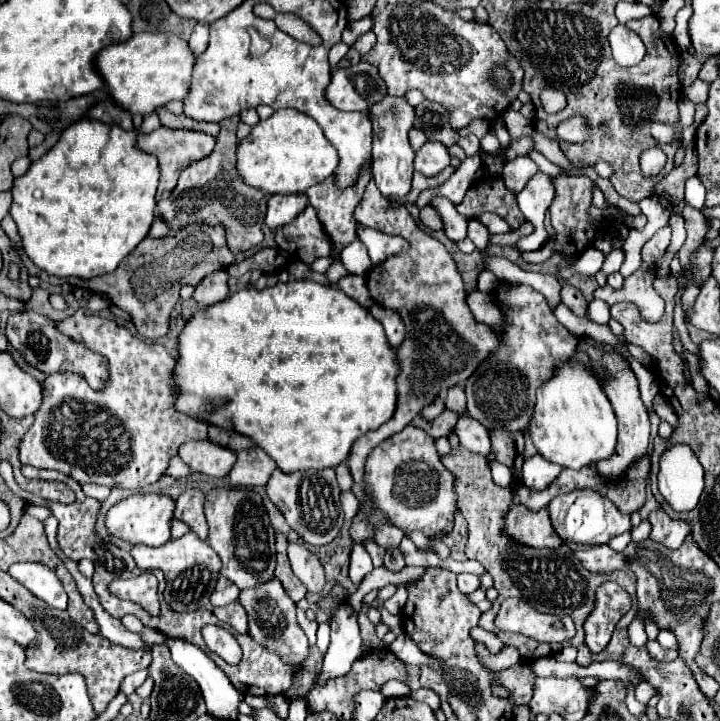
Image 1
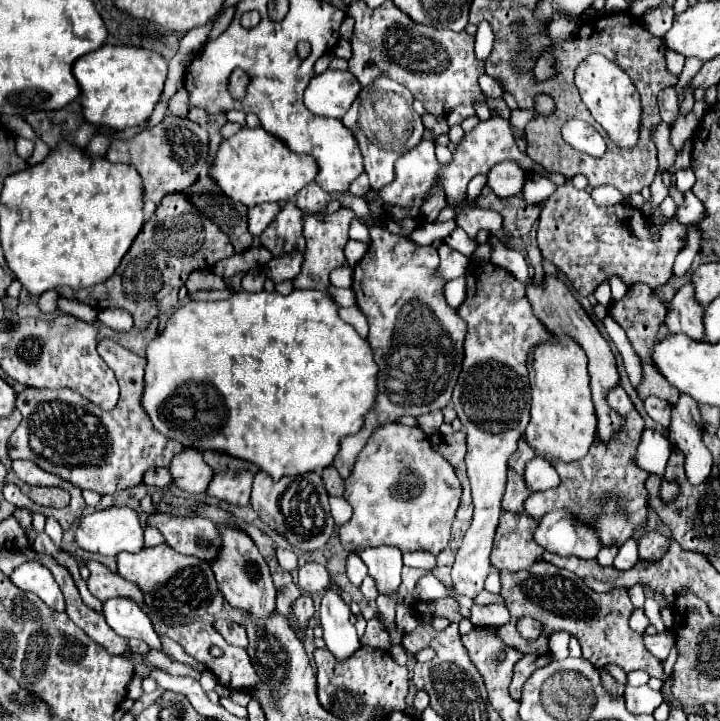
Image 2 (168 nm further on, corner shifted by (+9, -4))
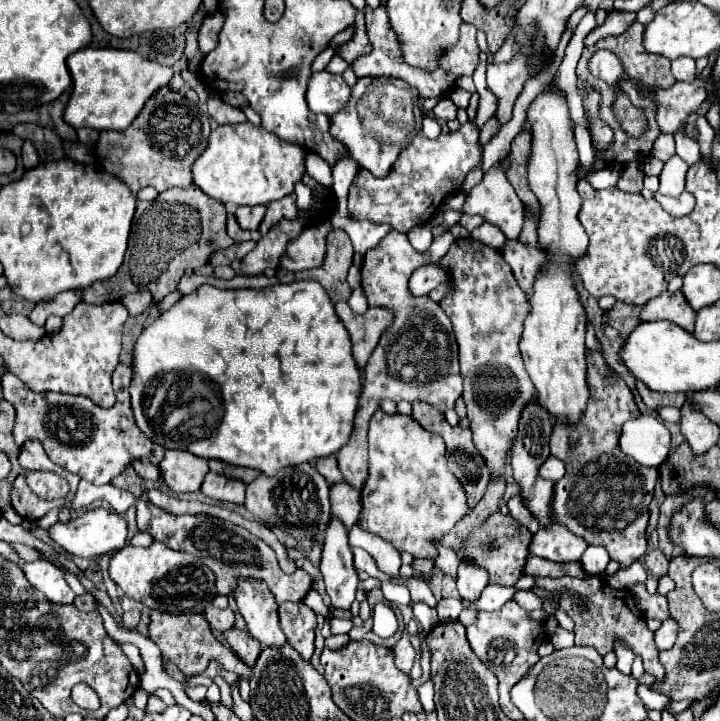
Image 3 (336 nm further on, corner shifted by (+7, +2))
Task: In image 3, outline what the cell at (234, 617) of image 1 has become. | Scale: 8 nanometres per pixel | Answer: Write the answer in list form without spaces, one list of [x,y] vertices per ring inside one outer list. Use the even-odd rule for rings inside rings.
[[[230,627],[228,631],[224,631],[224,637],[228,641],[228,645],[232,647],[232,651],[236,651],[236,655],[240,655],[240,659],[244,659],[246,665],[254,667],[258,653],[260,653],[260,643],[248,633],[248,631],[240,631],[236,627]]]

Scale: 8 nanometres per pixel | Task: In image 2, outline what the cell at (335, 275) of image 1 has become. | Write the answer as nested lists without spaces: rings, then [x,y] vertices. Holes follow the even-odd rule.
[[[340,267],[330,273],[330,283],[336,287],[350,287],[352,285],[352,269],[350,267]]]

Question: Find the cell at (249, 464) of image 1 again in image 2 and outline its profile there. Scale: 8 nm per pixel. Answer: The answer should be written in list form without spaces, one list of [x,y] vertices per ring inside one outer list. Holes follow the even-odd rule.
[[[228,471],[218,473],[210,481],[206,493],[210,497],[236,503],[236,505],[248,505],[250,501],[250,489],[252,489],[254,475],[248,471]]]

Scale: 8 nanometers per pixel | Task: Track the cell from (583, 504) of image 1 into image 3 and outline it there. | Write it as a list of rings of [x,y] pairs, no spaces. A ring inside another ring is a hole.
[[[550,523],[532,537],[530,553],[552,561],[579,561],[587,547],[586,539],[574,535],[568,527]]]

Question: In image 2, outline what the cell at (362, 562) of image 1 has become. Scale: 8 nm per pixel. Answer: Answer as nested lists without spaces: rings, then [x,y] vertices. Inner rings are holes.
[[[350,553],[350,557],[348,557],[346,573],[348,573],[348,577],[350,577],[350,581],[352,581],[354,585],[360,585],[360,583],[364,581],[364,577],[368,575],[368,571],[366,571],[366,567],[364,567],[364,561],[362,561],[360,557],[356,557],[354,553]]]

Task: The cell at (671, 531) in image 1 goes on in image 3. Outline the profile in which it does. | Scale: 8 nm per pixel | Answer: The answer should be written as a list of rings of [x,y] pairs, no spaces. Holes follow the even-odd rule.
[[[654,549],[650,553],[646,553],[644,557],[644,567],[652,573],[652,575],[666,575],[668,573],[668,559],[664,557],[664,553],[660,549]]]

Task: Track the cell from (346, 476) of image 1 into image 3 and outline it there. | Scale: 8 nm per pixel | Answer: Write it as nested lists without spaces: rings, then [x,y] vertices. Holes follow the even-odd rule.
[[[336,455],[326,457],[326,459],[318,459],[318,461],[316,461],[316,467],[318,467],[318,471],[324,475],[324,479],[328,479],[330,485],[334,485],[334,483],[344,483],[344,475],[342,475],[338,463],[336,463]]]

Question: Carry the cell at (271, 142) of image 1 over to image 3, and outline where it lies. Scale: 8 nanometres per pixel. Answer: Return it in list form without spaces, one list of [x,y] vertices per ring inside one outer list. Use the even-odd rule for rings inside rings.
[[[246,121],[214,129],[206,151],[192,167],[192,175],[194,183],[212,199],[220,199],[228,205],[266,205],[294,191],[294,185],[302,181],[306,173],[304,159],[306,151],[302,147],[290,145],[270,135],[264,127],[254,127]]]

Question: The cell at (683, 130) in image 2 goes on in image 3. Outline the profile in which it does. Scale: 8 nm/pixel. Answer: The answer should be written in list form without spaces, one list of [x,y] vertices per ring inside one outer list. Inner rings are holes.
[[[672,155],[660,173],[660,193],[666,197],[678,197],[684,191],[686,171],[688,165],[678,155]]]

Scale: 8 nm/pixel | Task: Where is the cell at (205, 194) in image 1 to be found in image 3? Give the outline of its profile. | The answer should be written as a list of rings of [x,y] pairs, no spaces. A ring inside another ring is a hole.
[[[232,213],[228,215],[228,235],[230,235],[236,243],[248,241],[248,239],[258,241],[258,237],[260,237],[260,233],[258,233],[258,231],[248,231],[248,229],[242,229],[242,227],[238,225],[238,221],[236,221],[236,217],[234,217]]]

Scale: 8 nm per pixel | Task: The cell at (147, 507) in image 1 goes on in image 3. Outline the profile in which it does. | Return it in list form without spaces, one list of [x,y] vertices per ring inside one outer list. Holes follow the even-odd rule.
[[[90,509],[84,515],[68,521],[68,523],[56,523],[50,529],[50,537],[68,553],[76,557],[92,559],[96,555],[104,555],[110,551],[116,551],[126,545],[128,541],[128,523],[124,517],[118,517],[118,513],[108,509]]]

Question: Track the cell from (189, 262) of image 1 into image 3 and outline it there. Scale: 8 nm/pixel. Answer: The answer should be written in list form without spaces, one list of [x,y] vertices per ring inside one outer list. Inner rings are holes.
[[[194,183],[186,189],[168,189],[164,193],[160,193],[154,201],[138,201],[136,207],[136,215],[132,221],[132,235],[130,235],[130,249],[126,251],[124,263],[118,269],[118,273],[106,281],[98,281],[86,289],[80,291],[82,301],[90,303],[90,305],[100,305],[100,297],[104,301],[120,301],[124,295],[128,293],[140,293],[140,291],[150,291],[154,301],[162,301],[168,293],[172,293],[178,283],[180,277],[184,275],[184,271],[188,267],[202,267],[204,263],[208,263],[210,255],[216,253],[218,249],[228,249],[234,241],[228,237],[226,233],[226,209],[220,201],[208,197],[206,193],[202,193],[200,187],[196,187]]]

